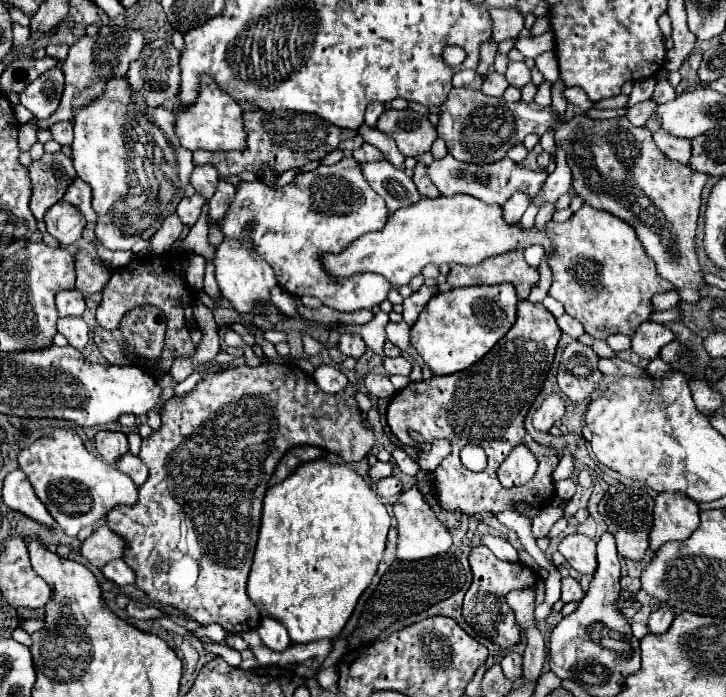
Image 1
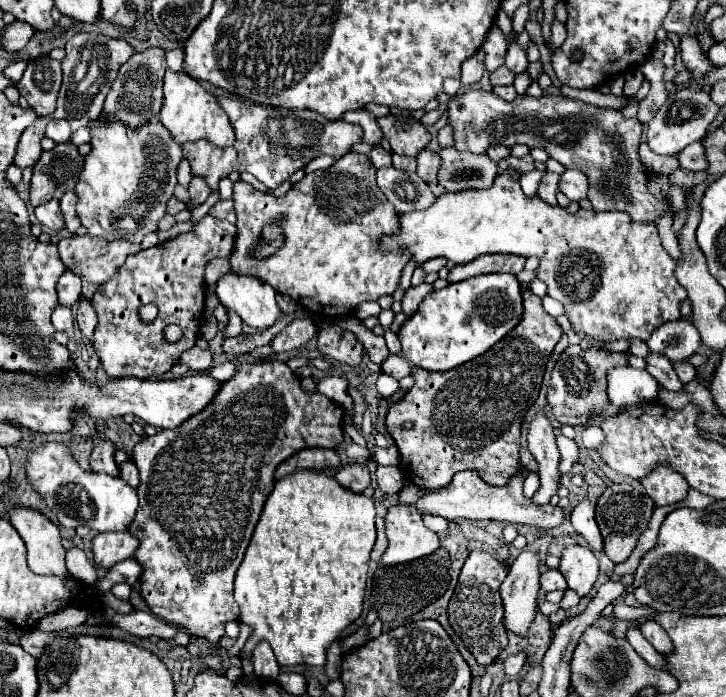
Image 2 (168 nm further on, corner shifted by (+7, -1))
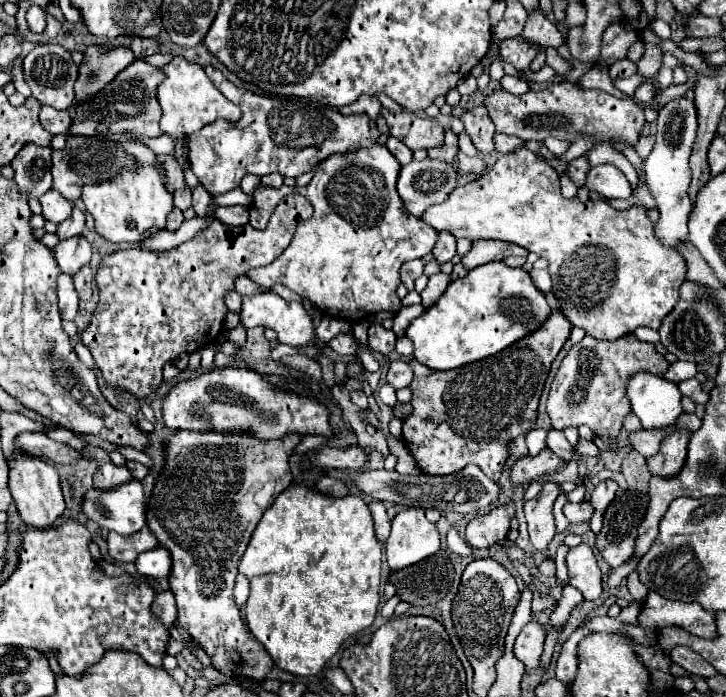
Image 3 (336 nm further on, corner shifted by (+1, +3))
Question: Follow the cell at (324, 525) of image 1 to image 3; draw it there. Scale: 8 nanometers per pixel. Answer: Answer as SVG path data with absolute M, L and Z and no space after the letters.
M293 486L275 498L239 560L239 572L243 572L251 584L245 604L247 626L265 646L277 668L295 676L315 676L349 636L373 624L379 608L381 558L381 544L375 538L371 512L363 498L331 498L315 494L305 486Z

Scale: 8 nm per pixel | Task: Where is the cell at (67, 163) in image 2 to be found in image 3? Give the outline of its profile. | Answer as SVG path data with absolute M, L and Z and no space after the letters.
M69 136L67 146L63 150L53 150L53 188L59 190L69 202L81 196L83 186L99 184L115 174L119 174L125 166L133 166L137 158L123 150L119 140L111 140L107 136Z

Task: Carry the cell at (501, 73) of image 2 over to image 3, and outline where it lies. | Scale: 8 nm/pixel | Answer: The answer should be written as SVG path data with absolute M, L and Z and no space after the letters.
M523 36L503 40L499 48L501 48L503 60L509 62L509 64L513 64L517 70L527 70L529 64L531 64L531 60L539 52L539 46L527 42Z

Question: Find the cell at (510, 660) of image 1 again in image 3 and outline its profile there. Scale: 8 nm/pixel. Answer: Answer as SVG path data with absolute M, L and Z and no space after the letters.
M529 620L523 630L519 632L515 644L513 644L513 654L525 664L529 674L537 668L539 656L543 652L543 642L545 642L545 626L539 624L537 620Z

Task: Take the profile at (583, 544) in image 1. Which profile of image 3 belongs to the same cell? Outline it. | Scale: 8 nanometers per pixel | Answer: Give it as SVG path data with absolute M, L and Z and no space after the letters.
M579 544L569 550L567 554L567 572L569 584L575 586L583 598L597 600L603 592L601 570L593 556L593 550L587 544Z

